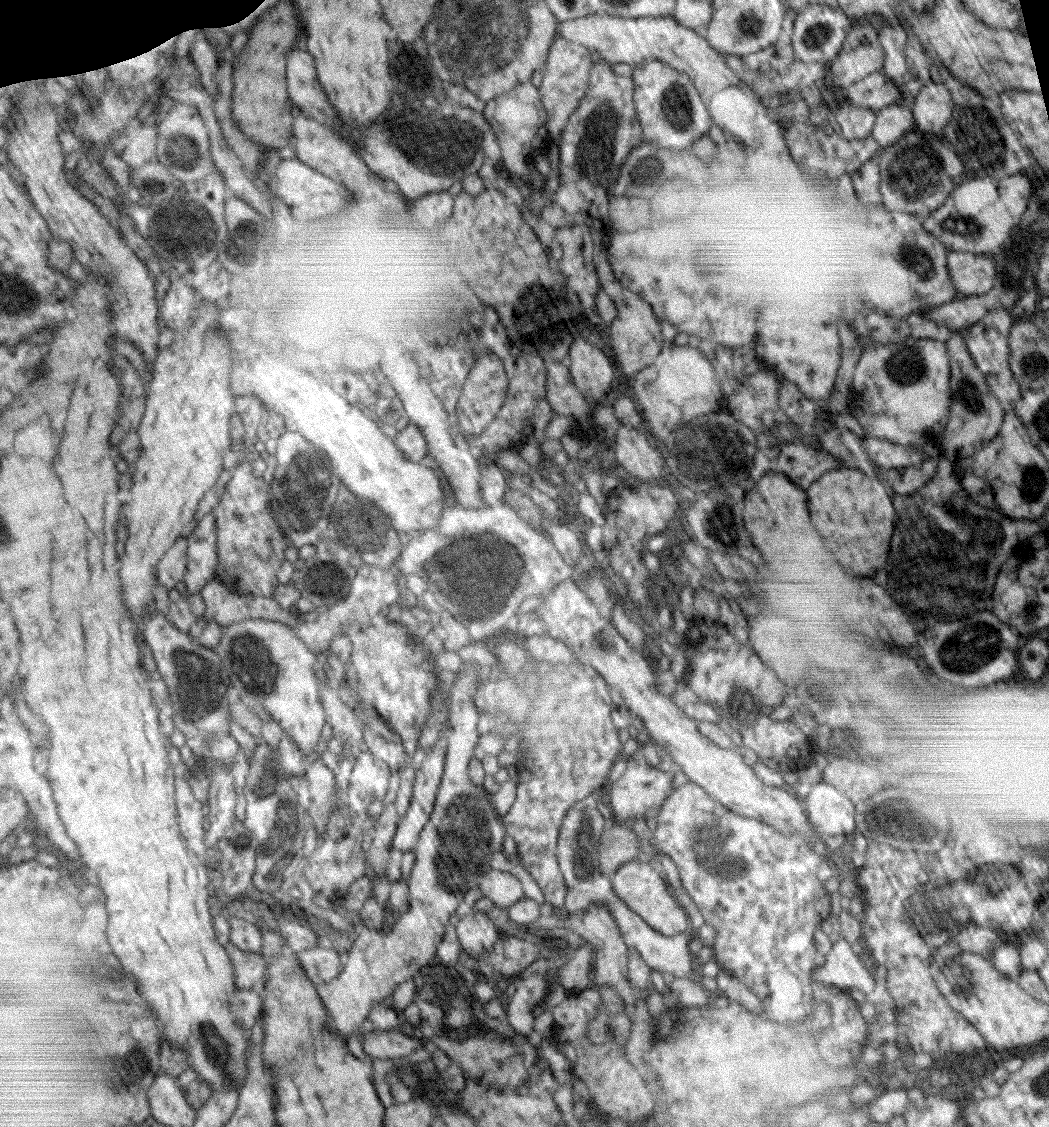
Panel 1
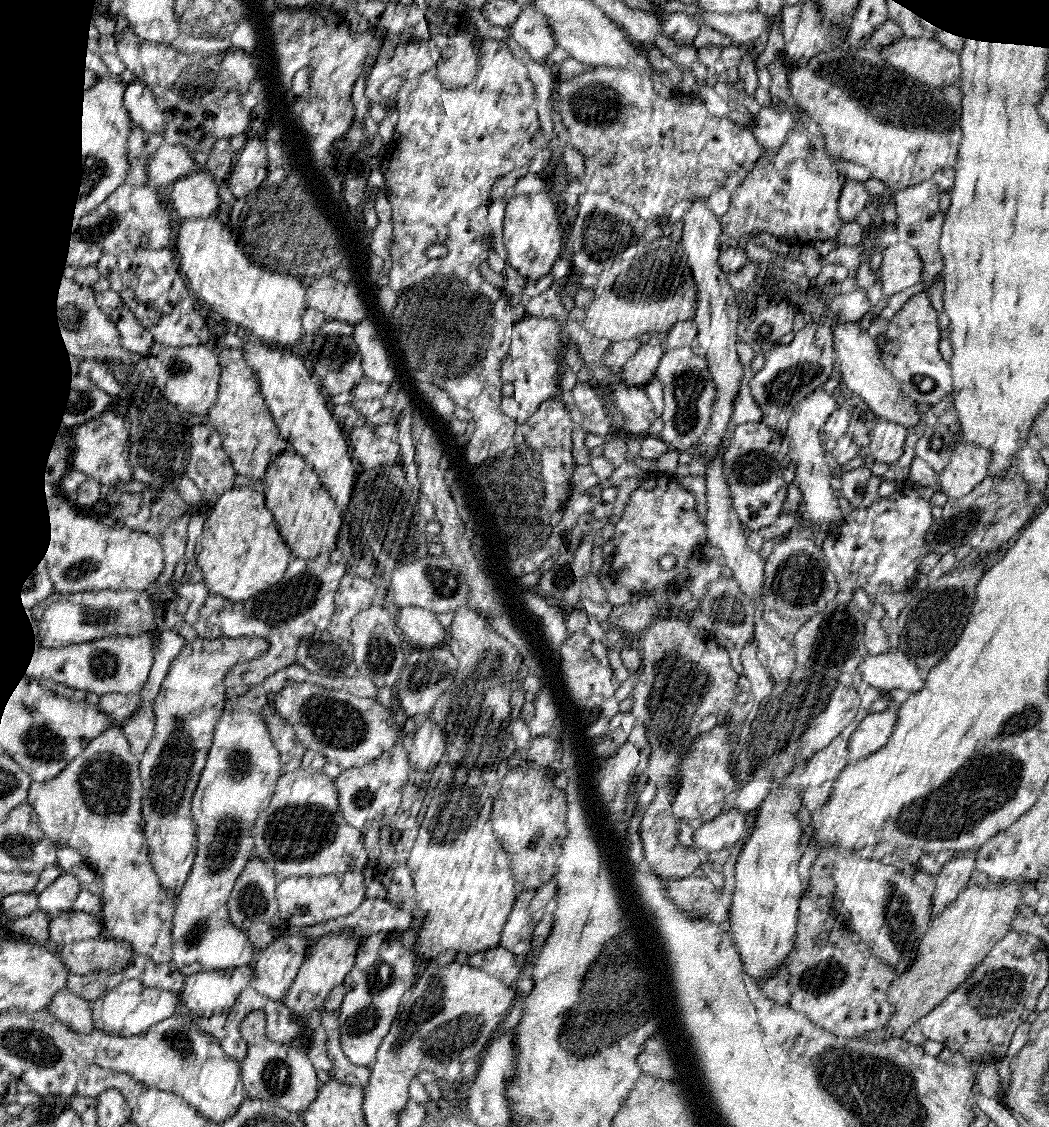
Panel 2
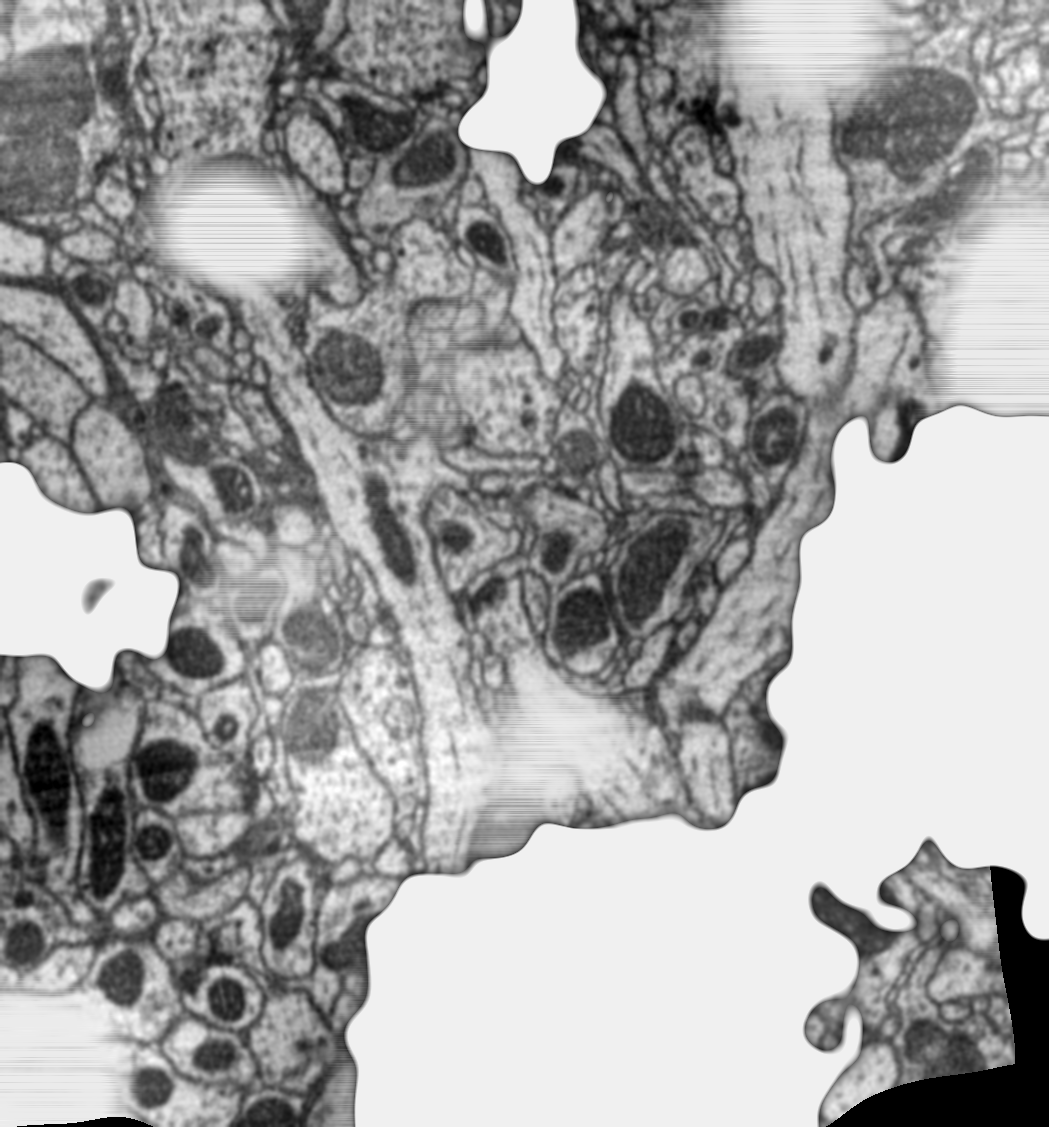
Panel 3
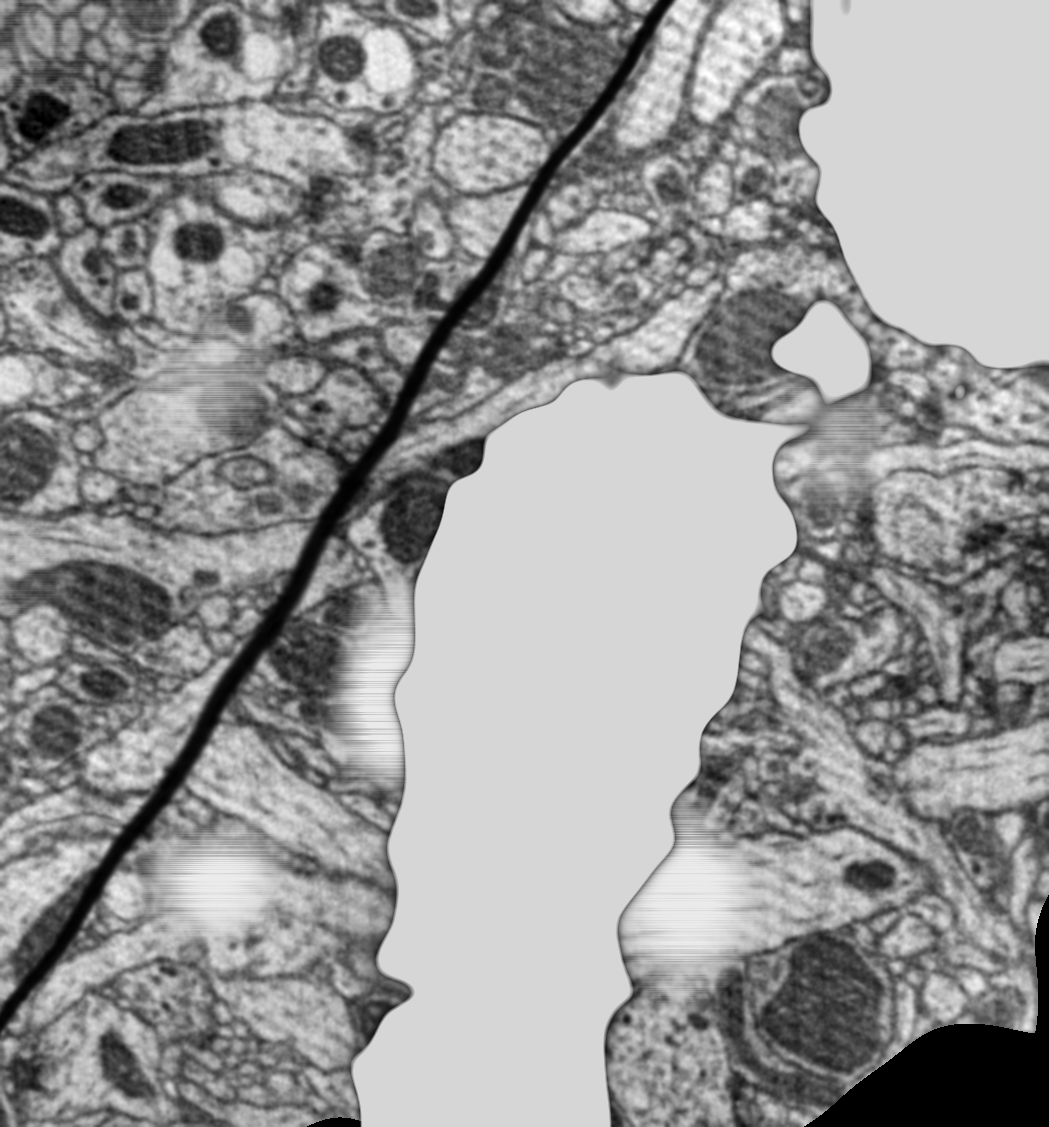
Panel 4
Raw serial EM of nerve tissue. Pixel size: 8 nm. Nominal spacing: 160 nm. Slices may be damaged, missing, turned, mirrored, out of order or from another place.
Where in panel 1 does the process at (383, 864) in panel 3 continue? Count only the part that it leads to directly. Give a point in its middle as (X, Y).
(431, 210)

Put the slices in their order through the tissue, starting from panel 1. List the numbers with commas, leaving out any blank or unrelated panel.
1, 4, 3, 2

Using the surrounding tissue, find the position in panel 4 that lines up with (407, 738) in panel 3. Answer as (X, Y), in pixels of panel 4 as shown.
(241, 506)

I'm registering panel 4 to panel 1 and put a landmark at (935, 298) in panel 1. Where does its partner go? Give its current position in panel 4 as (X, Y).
(282, 15)

